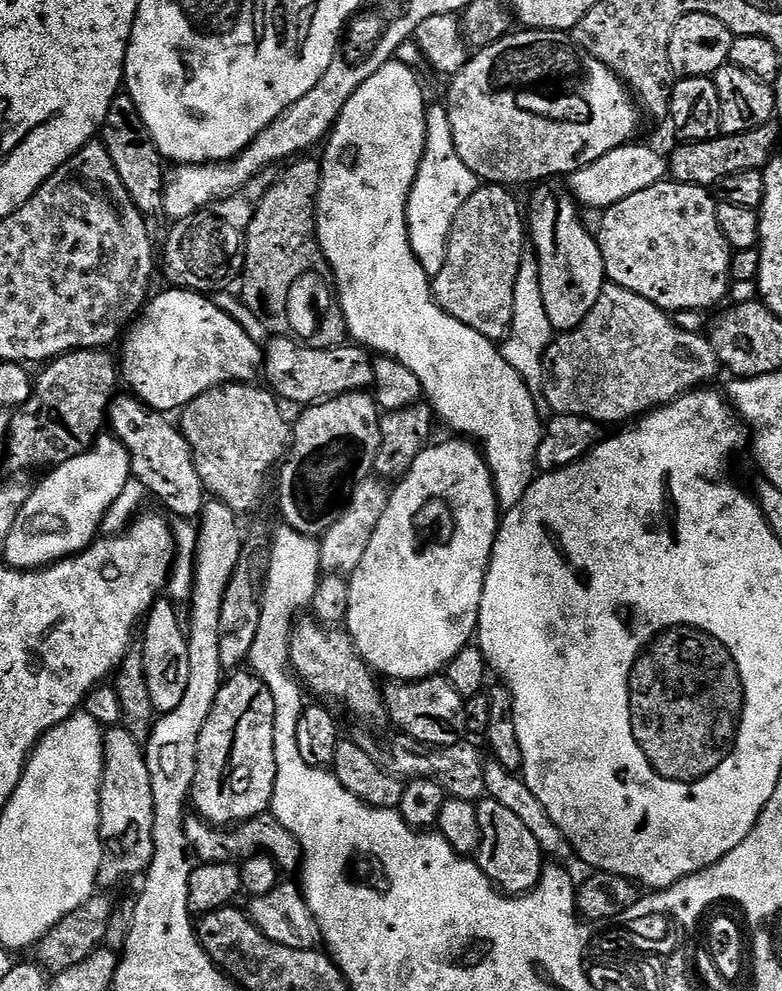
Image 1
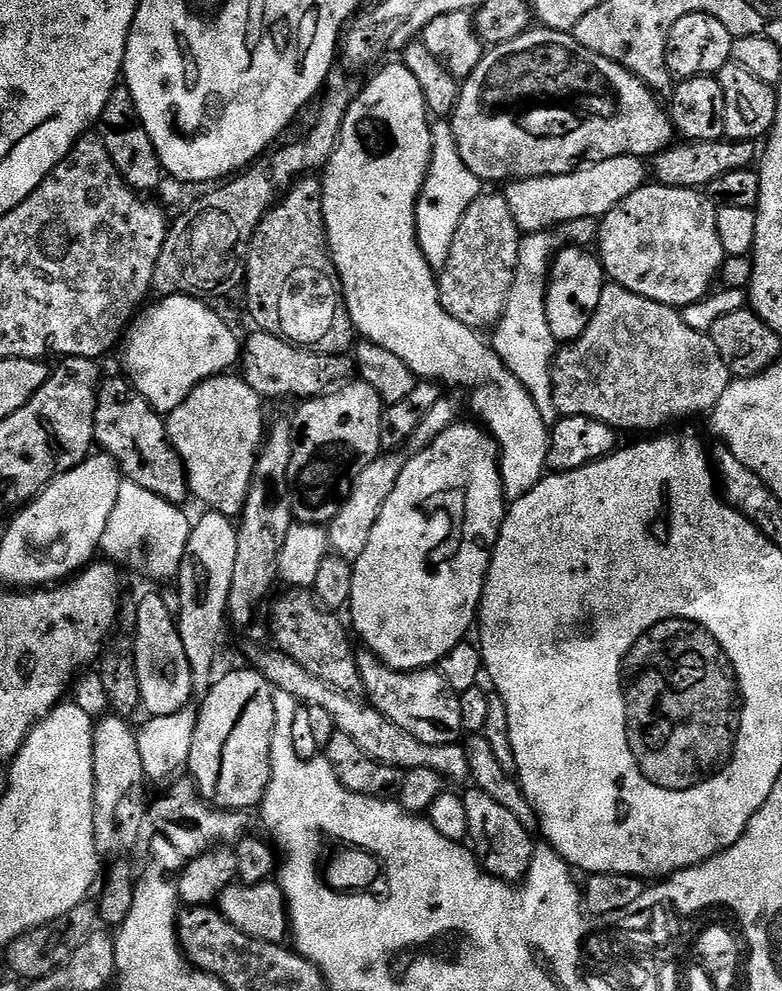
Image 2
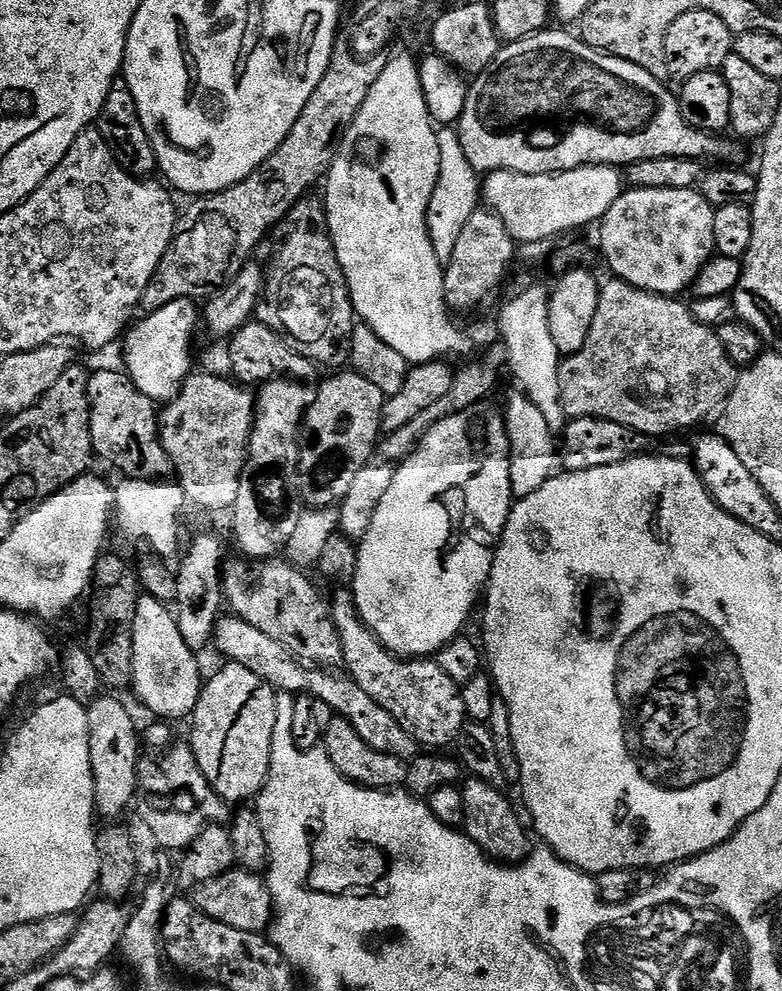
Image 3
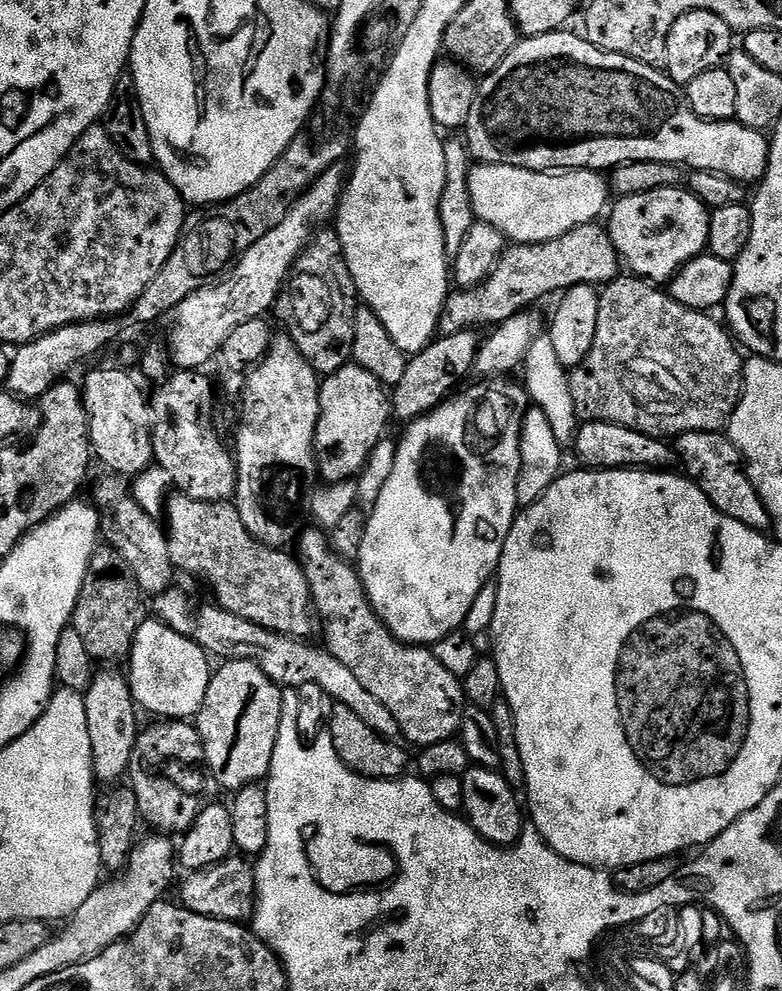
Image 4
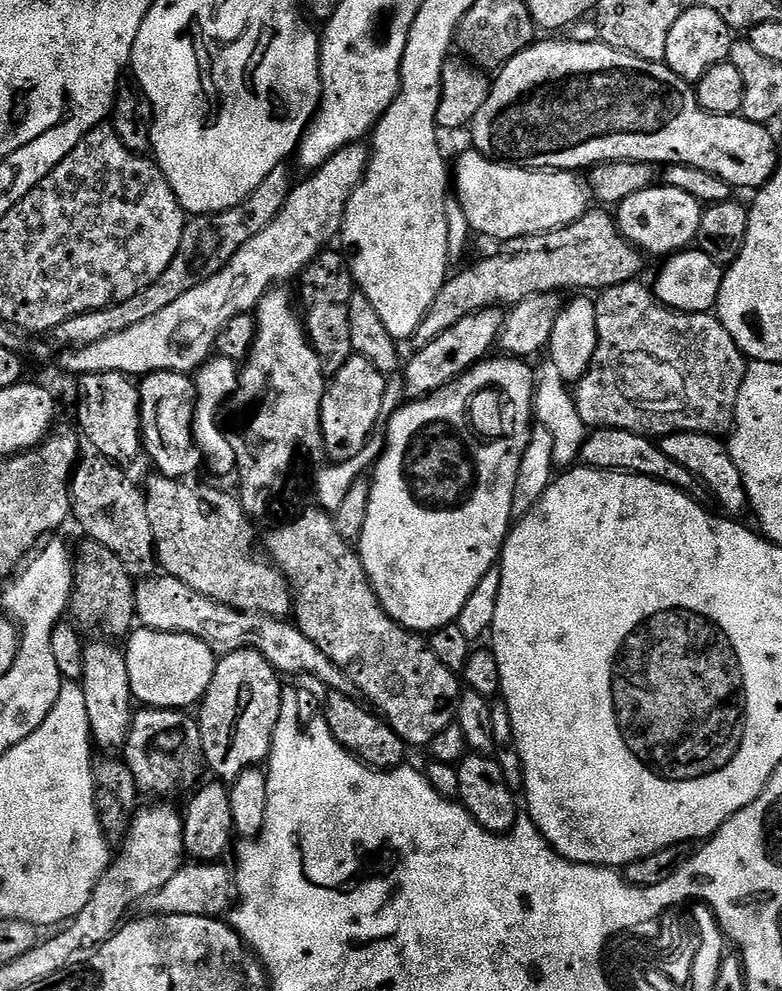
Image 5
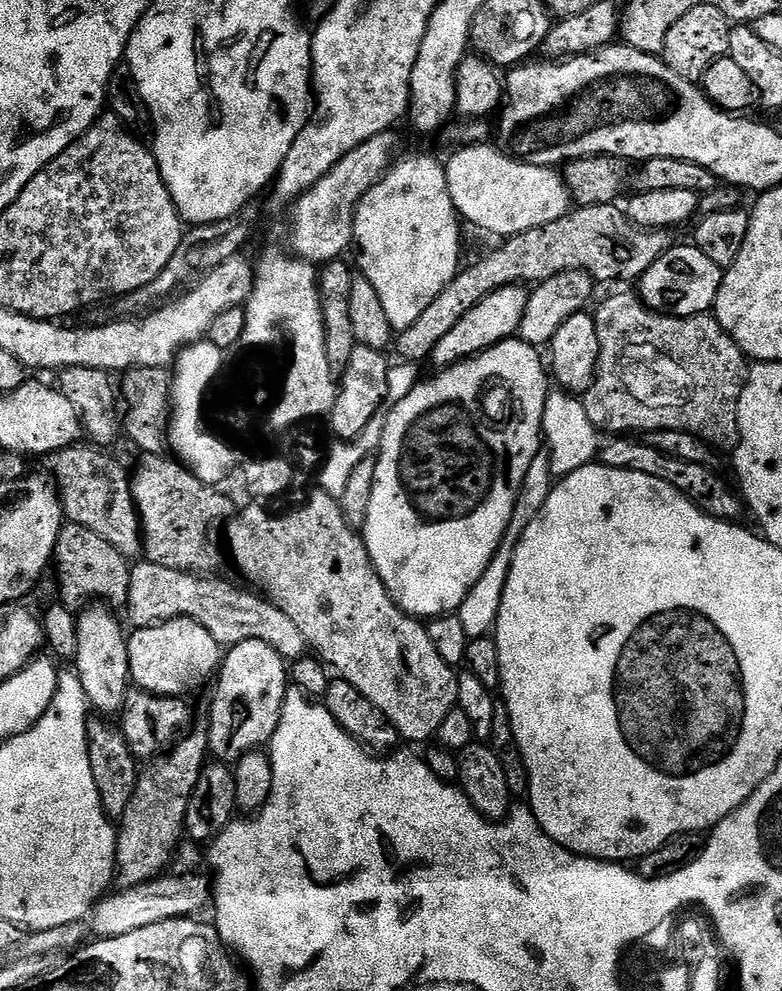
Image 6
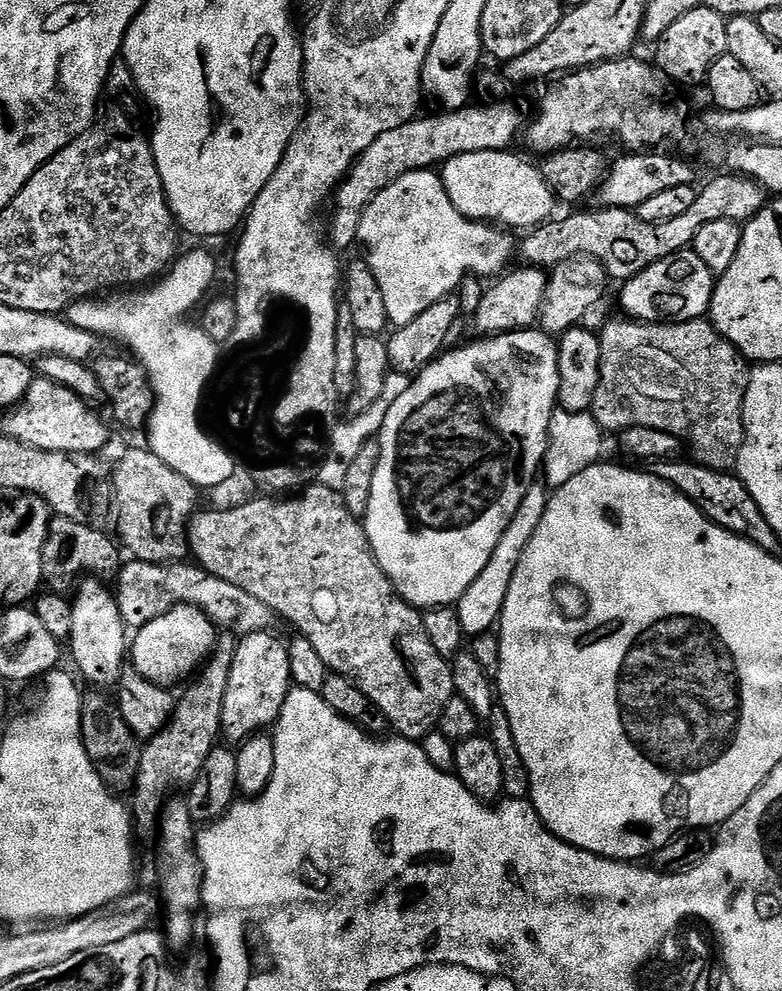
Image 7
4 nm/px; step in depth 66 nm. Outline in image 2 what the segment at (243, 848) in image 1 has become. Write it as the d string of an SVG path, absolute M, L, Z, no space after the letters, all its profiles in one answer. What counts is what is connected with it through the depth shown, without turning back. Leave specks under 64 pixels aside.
M182 778L176 783L172 794L162 804L156 804L153 808L151 805L148 816L151 825L153 822L156 826L155 831L177 847L178 853L186 860L196 859L215 847L235 845L253 829L254 820L249 811L214 808L201 799L193 781Z

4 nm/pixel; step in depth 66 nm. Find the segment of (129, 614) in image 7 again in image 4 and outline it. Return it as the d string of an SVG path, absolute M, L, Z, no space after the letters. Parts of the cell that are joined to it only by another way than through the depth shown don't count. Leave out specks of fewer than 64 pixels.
M173 586L165 592L157 595L155 615L170 630L190 638L198 647L203 648L209 657L224 656L225 661L230 660L255 660L257 666L262 669L275 684L279 684L281 689L300 689L304 683L314 683L320 686L329 696L330 700L337 704L350 706L370 730L389 738L396 738L401 735L398 722L390 710L358 678L354 675L354 670L350 666L342 666L334 654L328 652L327 647L319 646L315 648L308 640L295 640L292 636L283 636L277 632L266 630L254 622L246 622L246 618L238 618L238 614L230 614L225 608L211 606L205 612L200 612L195 616L192 613L192 600L183 592L179 586Z

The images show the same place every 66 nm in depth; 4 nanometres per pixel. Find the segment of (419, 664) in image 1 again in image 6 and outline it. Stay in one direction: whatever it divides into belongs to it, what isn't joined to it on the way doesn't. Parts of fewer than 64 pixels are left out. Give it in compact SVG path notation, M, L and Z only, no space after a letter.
M509 338L498 342L494 347L485 352L479 352L469 360L463 360L449 368L437 371L436 376L421 379L420 383L398 402L398 406L390 409L386 422L386 434L380 439L380 451L375 457L376 481L374 482L374 494L370 497L370 514L366 518L362 535L364 545L368 547L368 553L372 564L376 567L376 573L382 578L390 598L408 616L417 618L435 618L455 613L462 606L466 594L482 578L486 566L494 558L498 546L504 540L510 518L514 514L514 506L520 501L520 487L526 478L526 470L530 470L530 464L534 458L542 452L542 433L544 430L544 411L550 391L550 376L546 371L546 360L540 357L541 349L535 344L527 344L519 338Z

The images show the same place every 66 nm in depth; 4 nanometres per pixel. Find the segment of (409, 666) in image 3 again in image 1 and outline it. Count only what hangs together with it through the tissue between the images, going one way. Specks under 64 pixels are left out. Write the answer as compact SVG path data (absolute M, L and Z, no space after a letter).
M443 675L411 682L388 682L385 685L382 688L384 711L387 719L392 719L403 735L409 736L421 746L434 748L459 744L465 739L465 697L459 696Z

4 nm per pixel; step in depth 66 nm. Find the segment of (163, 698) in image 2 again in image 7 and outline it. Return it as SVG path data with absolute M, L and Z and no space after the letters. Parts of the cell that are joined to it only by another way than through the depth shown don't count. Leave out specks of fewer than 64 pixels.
M179 604L166 614L154 618L154 622L139 628L135 636L130 644L131 667L141 672L150 682L161 686L173 686L172 684L178 683L179 680L187 681L212 655L218 639L218 628L202 609L196 608L193 604Z

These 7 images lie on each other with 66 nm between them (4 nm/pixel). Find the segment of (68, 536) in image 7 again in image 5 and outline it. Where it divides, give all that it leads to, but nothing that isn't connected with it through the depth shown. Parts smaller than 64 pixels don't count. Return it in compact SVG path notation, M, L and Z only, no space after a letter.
M85 539L83 543L80 553L77 551L74 556L71 619L81 629L97 632L100 638L127 637L137 623L137 581L118 554L91 539Z

